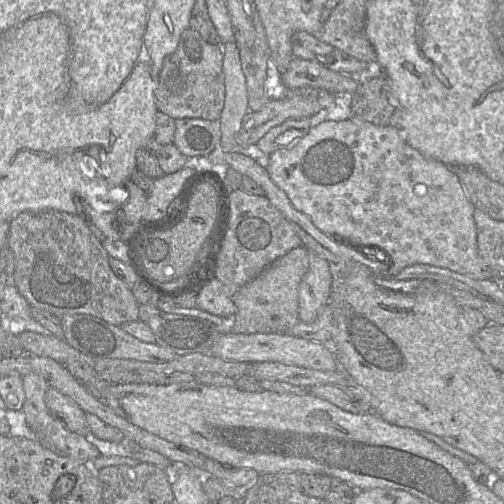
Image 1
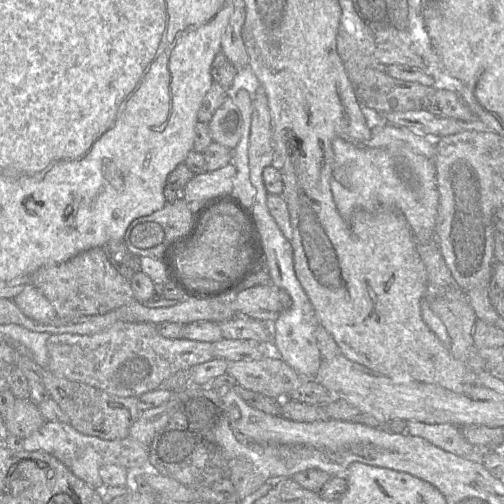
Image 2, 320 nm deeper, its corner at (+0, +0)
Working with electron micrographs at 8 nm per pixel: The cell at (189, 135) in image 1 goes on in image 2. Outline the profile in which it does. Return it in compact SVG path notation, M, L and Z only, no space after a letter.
M229 96L208 123L213 142L230 150L238 145L243 132L243 118L235 100Z

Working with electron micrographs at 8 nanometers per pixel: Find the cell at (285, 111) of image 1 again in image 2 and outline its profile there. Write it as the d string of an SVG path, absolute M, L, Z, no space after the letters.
M426 109L379 113L379 116L390 124L410 127L421 136L433 134L443 137L466 130L489 130L484 123L468 124L462 120L435 115Z

